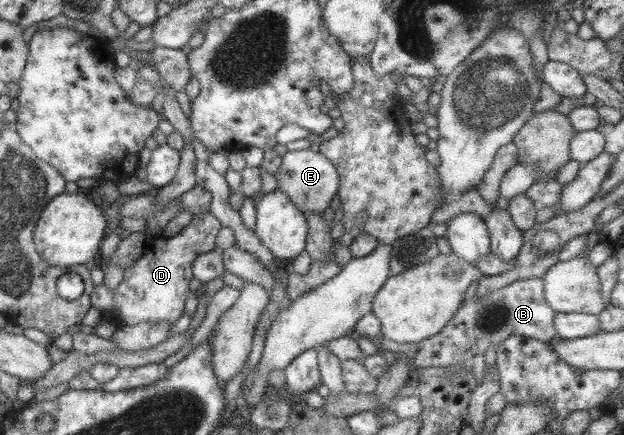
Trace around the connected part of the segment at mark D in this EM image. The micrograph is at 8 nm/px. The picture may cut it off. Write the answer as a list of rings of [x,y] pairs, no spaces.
[[[211,212],[193,214],[190,223],[174,237],[169,239],[148,239],[149,249],[143,251],[143,255],[129,267],[122,271],[122,279],[119,285],[109,291],[105,285],[99,284],[90,292],[90,306],[109,315],[109,312],[117,312],[117,319],[121,325],[132,326],[141,321],[165,321],[174,322],[183,313],[183,303],[188,295],[189,280],[193,260],[200,254],[215,249],[215,239],[220,231],[220,222]]]

